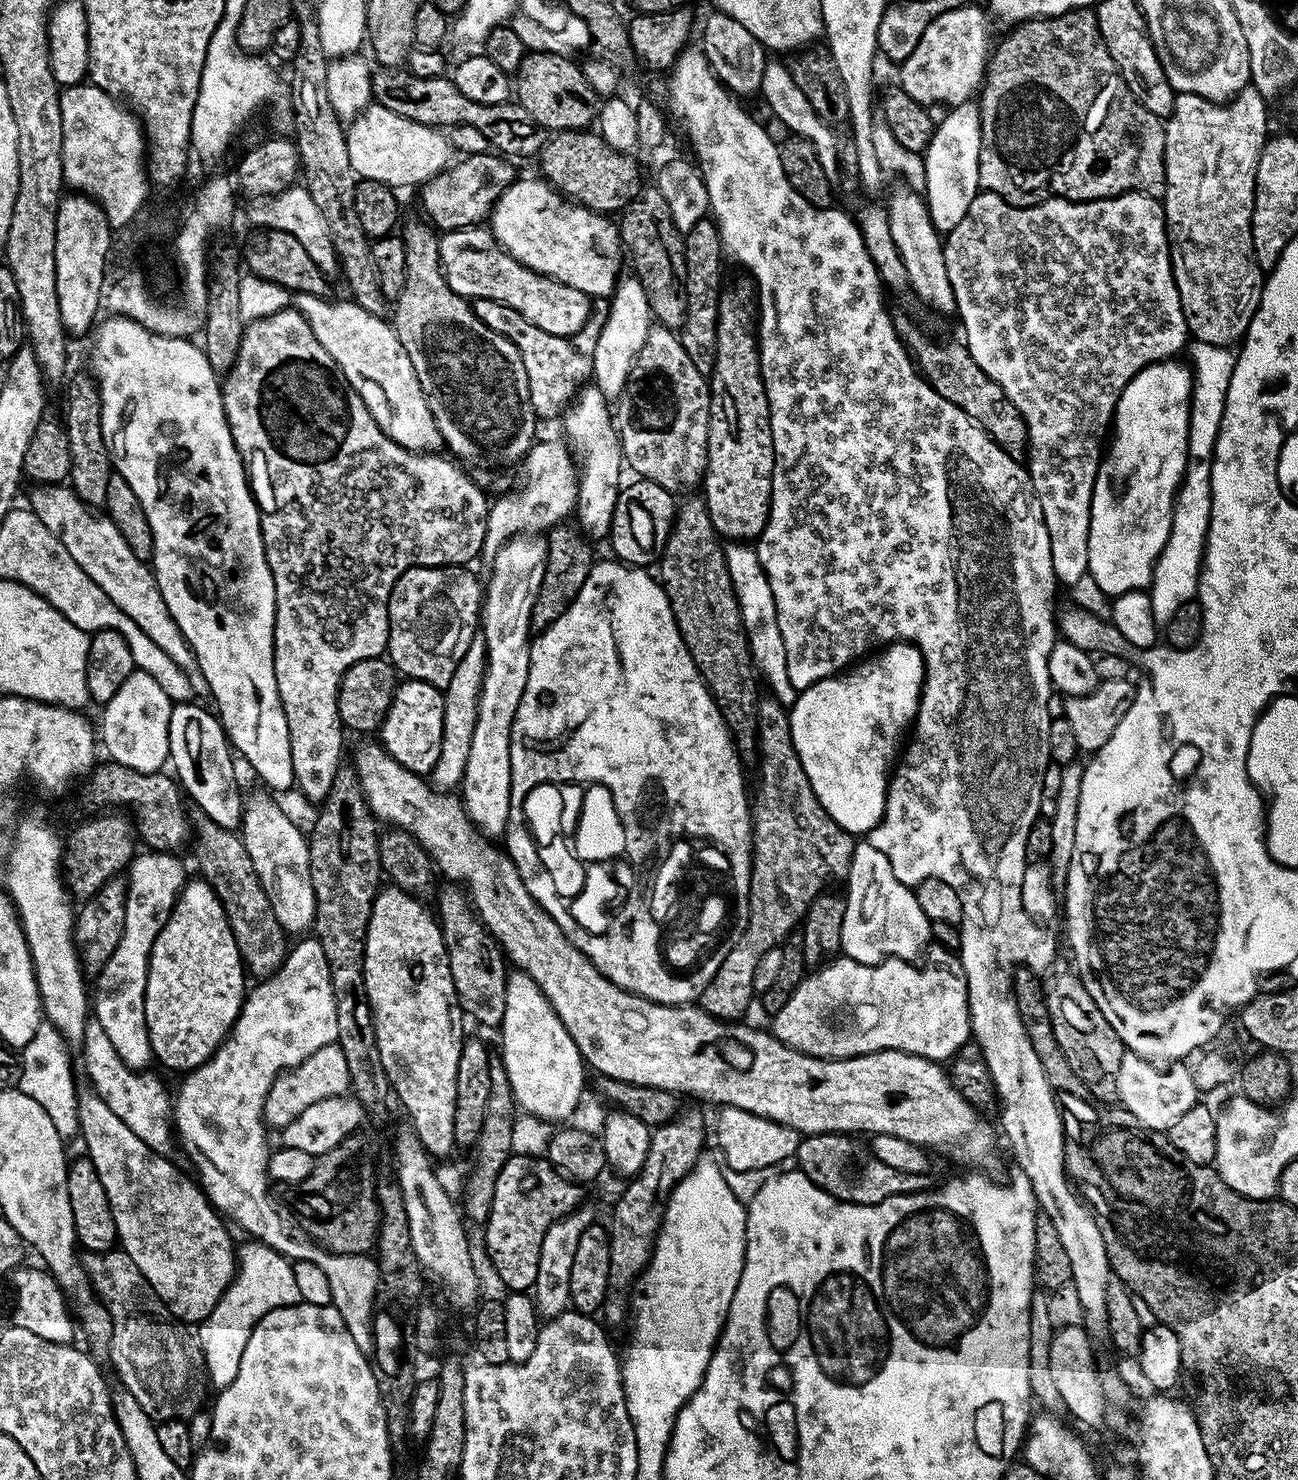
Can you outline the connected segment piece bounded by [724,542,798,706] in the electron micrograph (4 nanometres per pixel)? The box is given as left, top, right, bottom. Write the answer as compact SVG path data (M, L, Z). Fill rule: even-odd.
M732 542L724 548L724 558L740 603L744 633L748 635L748 646L752 649L752 663L763 683L772 687L771 695L781 704L791 706L796 702L798 690L790 686L790 673L786 671L786 646L782 646L782 630L778 630L774 594L770 594L770 582L756 557L756 549L744 542Z

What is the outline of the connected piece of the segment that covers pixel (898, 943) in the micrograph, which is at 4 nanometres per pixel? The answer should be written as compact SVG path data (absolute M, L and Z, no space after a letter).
M867 842L857 843L850 870L846 877L848 892L844 896L844 917L842 918L842 946L841 953L847 959L863 964L881 964L885 958L895 958L897 960L911 961L912 956L916 956L932 937L932 921L922 914L922 906L918 906L918 898L915 891L909 885L898 882L894 878L894 870L882 854L882 850L874 850Z

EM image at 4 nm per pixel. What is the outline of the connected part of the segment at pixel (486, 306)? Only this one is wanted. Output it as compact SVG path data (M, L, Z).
M472 300L471 306L478 314L478 318L482 318L486 326L490 326L490 330L514 342L514 346L522 354L522 362L526 366L530 402L537 417L556 415L559 417L567 409L570 397L577 385L587 381L592 375L592 355L600 333L601 317L596 314L589 316L587 322L584 323L584 329L575 339L572 339L567 336L546 334L546 330L538 330L538 326L526 322L526 318L518 314L518 310L510 310L510 306L502 302Z

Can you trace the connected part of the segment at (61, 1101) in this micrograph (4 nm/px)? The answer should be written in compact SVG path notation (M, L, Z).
M42 1020L37 1028L37 1032L20 1050L20 1078L17 1087L20 1092L29 1094L30 1098L38 1102L50 1120L54 1123L54 1128L59 1136L65 1140L70 1140L79 1133L77 1122L77 1091L78 1086L74 1084L72 1066L65 1050L61 1044L62 1037L52 1023Z

